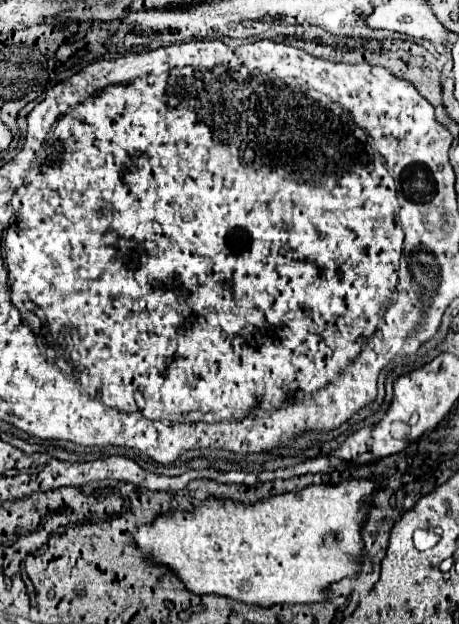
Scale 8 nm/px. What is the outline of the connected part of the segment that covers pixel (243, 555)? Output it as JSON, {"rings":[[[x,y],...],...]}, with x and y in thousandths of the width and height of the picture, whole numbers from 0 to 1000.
{"rings":[[[760,769],[760,772],[743,772],[734,779],[669,779],[660,782],[656,795],[647,792],[612,792],[560,808],[521,808],[508,801],[495,804],[477,804],[473,798],[455,798],[447,801],[434,814],[425,814],[425,821],[386,821],[381,827],[346,827],[329,843],[307,843],[290,862],[303,872],[303,878],[320,888],[329,888],[342,901],[368,907],[373,913],[386,917],[386,923],[399,929],[399,936],[407,939],[407,946],[425,949],[425,952],[477,952],[477,955],[495,955],[508,962],[525,962],[538,968],[564,968],[564,971],[586,971],[586,968],[612,968],[612,965],[630,965],[630,968],[647,968],[647,965],[699,965],[708,962],[708,946],[717,942],[721,933],[734,933],[743,926],[756,923],[773,923],[782,917],[782,897],[791,894],[791,869],[782,859],[786,849],[786,837],[795,833],[800,821],[804,821],[804,808],[808,808],[808,788],[813,782],[821,782],[821,776],[804,772],[804,769]]]}

